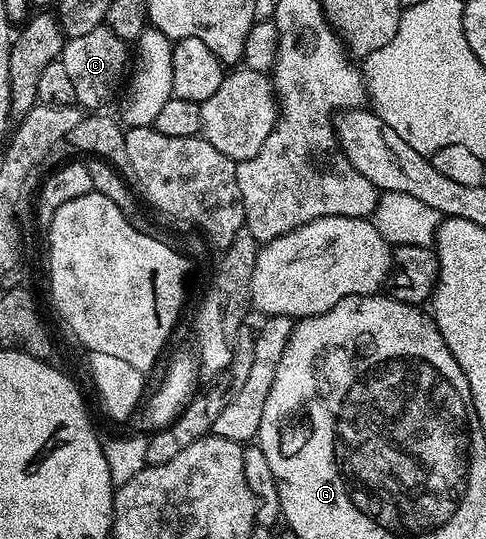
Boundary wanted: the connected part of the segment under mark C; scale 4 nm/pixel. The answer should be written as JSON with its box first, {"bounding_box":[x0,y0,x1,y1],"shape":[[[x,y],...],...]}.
{"bounding_box":[61,26,129,110],"shape":[[[100,26],[89,30],[89,34],[81,34],[81,38],[70,38],[64,43],[61,59],[65,70],[73,81],[75,104],[87,110],[99,110],[120,91],[129,72],[128,41],[117,38],[113,30]]]}

